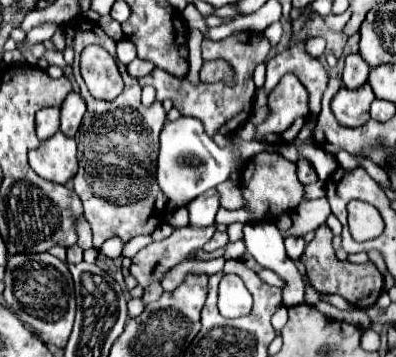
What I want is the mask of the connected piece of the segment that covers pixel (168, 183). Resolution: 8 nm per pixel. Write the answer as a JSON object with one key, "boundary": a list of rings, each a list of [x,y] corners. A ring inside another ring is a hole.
{"boundary":[[[180,117],[176,121],[168,121],[160,133],[160,153],[158,153],[158,185],[168,197],[168,209],[184,207],[198,195],[206,193],[208,189],[218,187],[224,183],[232,171],[236,171],[236,159],[250,159],[260,151],[266,151],[268,143],[260,141],[242,141],[238,135],[232,135],[232,141],[228,147],[220,149],[206,133],[204,125],[196,121],[194,117]]]}

